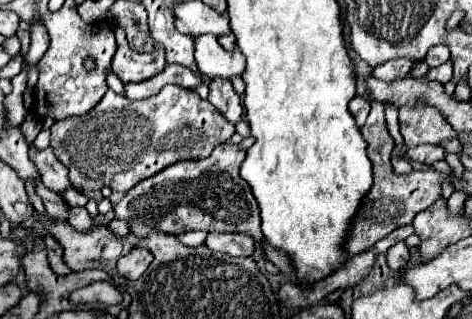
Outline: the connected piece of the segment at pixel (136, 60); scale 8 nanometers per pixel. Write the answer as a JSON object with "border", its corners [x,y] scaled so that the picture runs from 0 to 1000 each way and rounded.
{"border":[[[256,85],[244,91],[248,116],[248,166],[239,179],[235,216],[261,260],[294,260],[307,254],[350,210],[350,166],[324,160],[324,166],[290,166],[269,141],[265,97]]]}

